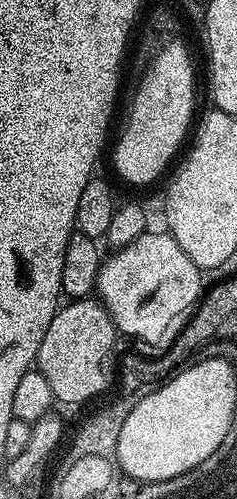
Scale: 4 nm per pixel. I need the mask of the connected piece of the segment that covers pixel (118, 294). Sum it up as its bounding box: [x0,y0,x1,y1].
[95,232,202,348]

